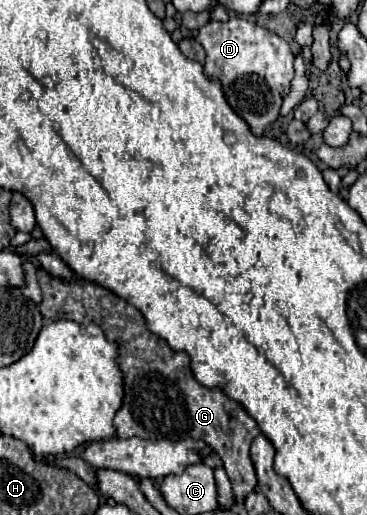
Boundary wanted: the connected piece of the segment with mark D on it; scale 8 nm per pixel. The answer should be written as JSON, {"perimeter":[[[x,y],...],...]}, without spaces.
{"perimeter":[[[244,18],[208,22],[198,30],[196,40],[206,50],[206,76],[220,82],[232,110],[250,126],[254,136],[262,136],[280,116],[282,86],[290,86],[294,78],[294,54],[290,44],[278,34]]]}

